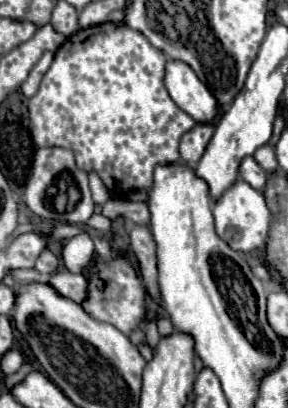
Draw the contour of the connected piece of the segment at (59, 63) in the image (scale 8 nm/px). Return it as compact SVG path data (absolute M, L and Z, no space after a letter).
M107 21L79 29L55 51L55 59L43 75L37 95L29 99L31 135L35 145L71 149L75 153L77 167L87 173L95 171L111 195L127 195L137 189L151 191L153 169L163 163L179 161L179 139L195 125L195 121L173 103L165 89L165 63L167 57L163 51L153 47L143 33L127 27L125 23Z

